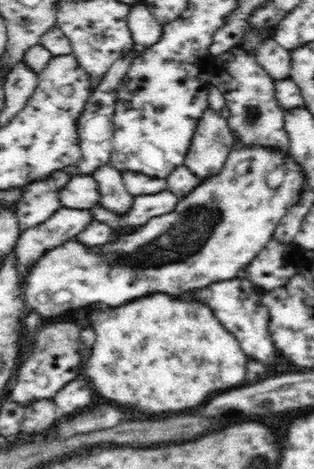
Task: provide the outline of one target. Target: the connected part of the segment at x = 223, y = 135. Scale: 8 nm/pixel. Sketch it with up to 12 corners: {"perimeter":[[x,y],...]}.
{"perimeter":[[208,106],[183,164],[199,178],[224,167],[234,139]]}

